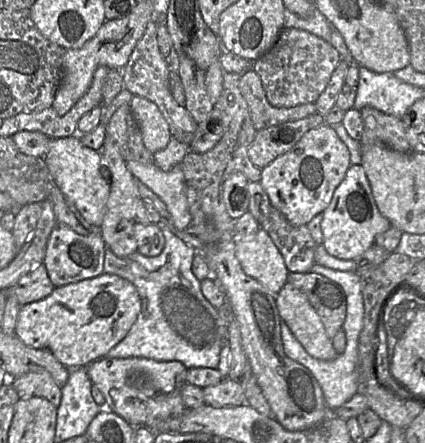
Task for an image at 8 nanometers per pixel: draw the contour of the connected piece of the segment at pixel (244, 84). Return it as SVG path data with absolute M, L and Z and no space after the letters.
M252 69L241 76L238 87L248 105L252 123L257 131L317 113L315 103L300 104L291 108L272 106L266 98L259 75Z

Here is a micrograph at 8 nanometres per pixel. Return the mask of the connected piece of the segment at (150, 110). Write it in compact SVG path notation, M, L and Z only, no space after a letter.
M133 96L130 108L146 149L153 155L163 150L172 135L168 123L157 105L142 96Z

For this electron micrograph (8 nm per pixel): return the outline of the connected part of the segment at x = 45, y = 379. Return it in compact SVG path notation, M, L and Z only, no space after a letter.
M28 372L12 378L12 386L20 399L44 397L57 408L60 405L62 390L48 372Z

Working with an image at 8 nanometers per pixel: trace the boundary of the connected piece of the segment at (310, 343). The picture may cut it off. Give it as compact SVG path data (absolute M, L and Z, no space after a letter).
M286 282L276 295L276 305L281 320L309 355L323 361L337 357L319 315L300 290Z

